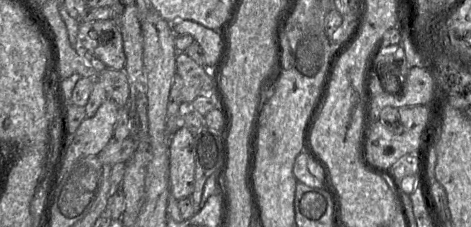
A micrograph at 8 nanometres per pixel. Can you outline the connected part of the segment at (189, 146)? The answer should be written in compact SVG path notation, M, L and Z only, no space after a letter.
M181 127L169 140L170 194L176 199L191 197L195 185L193 134Z

